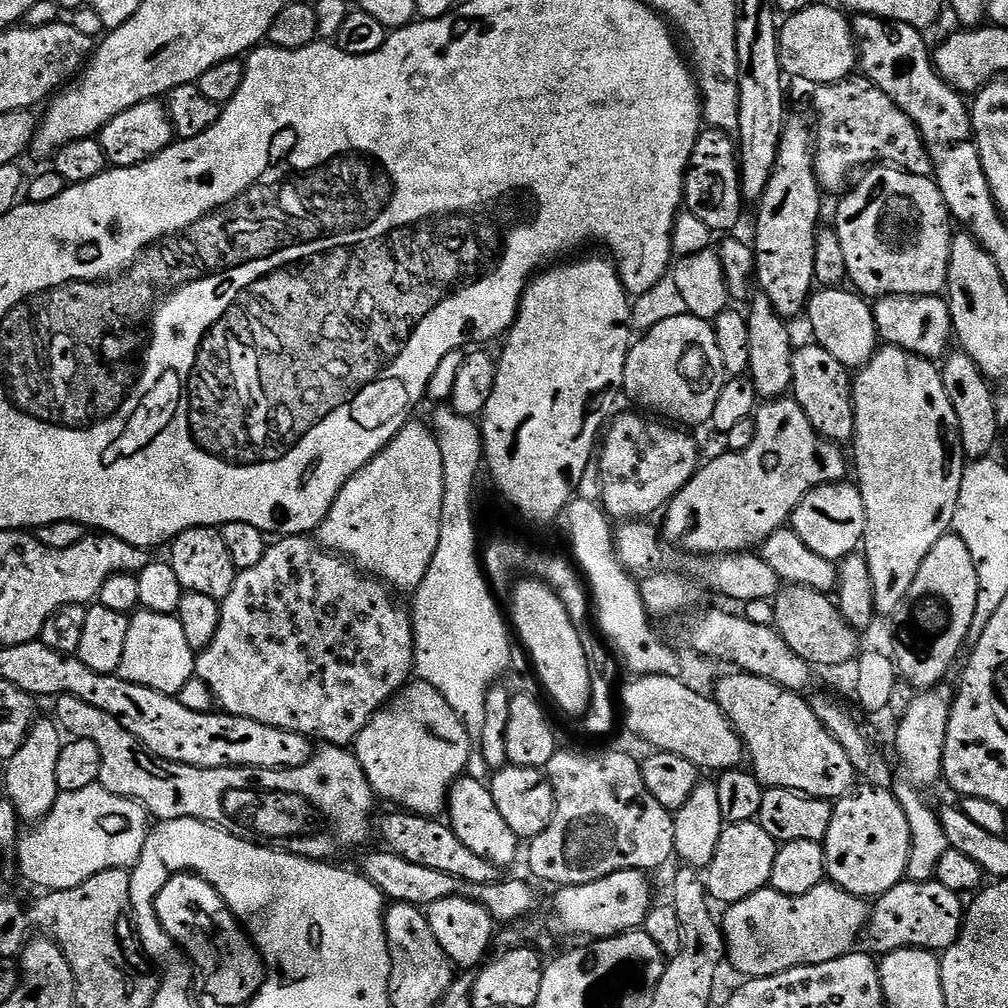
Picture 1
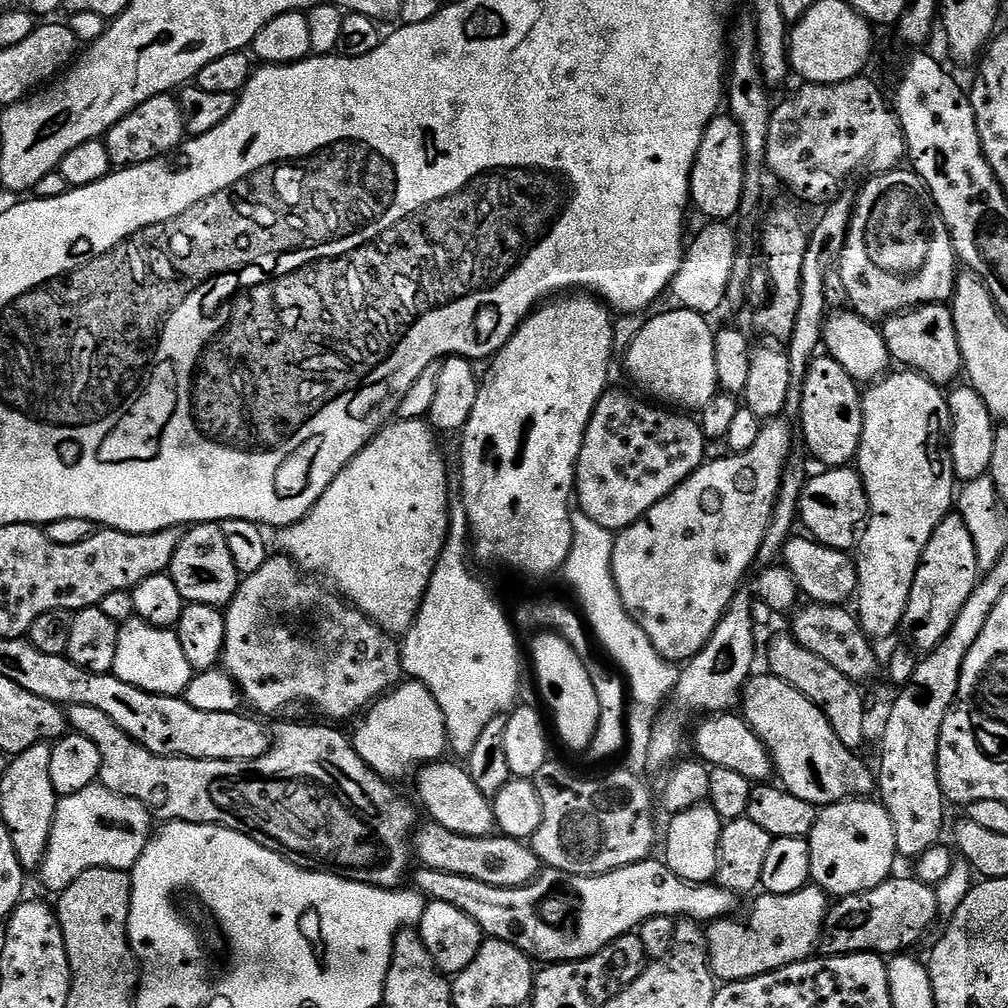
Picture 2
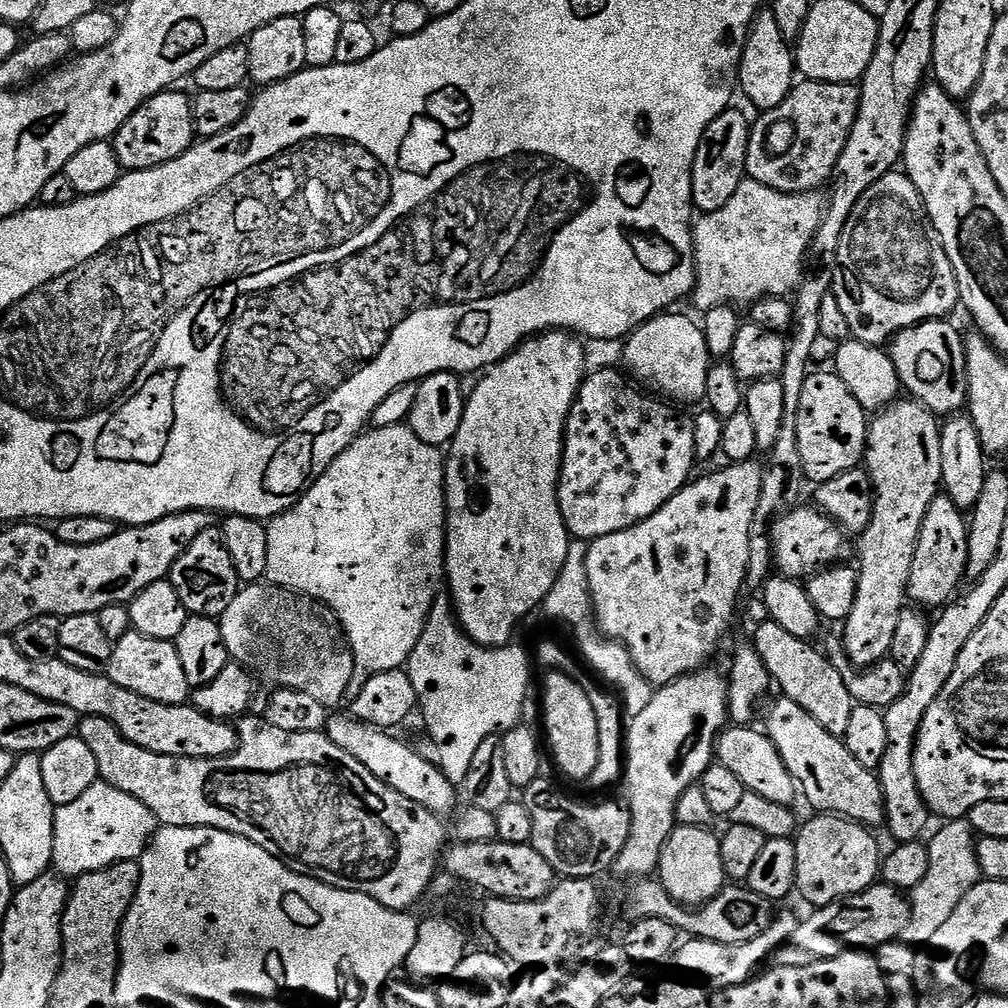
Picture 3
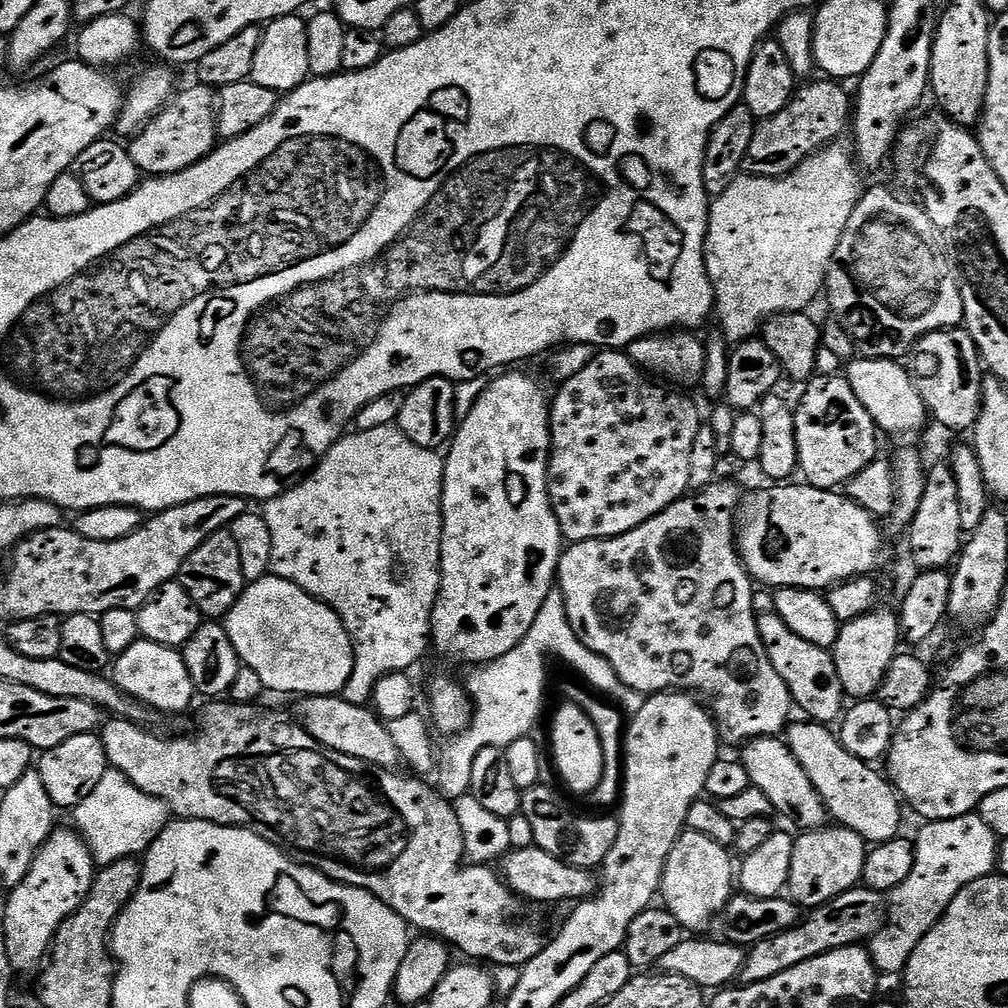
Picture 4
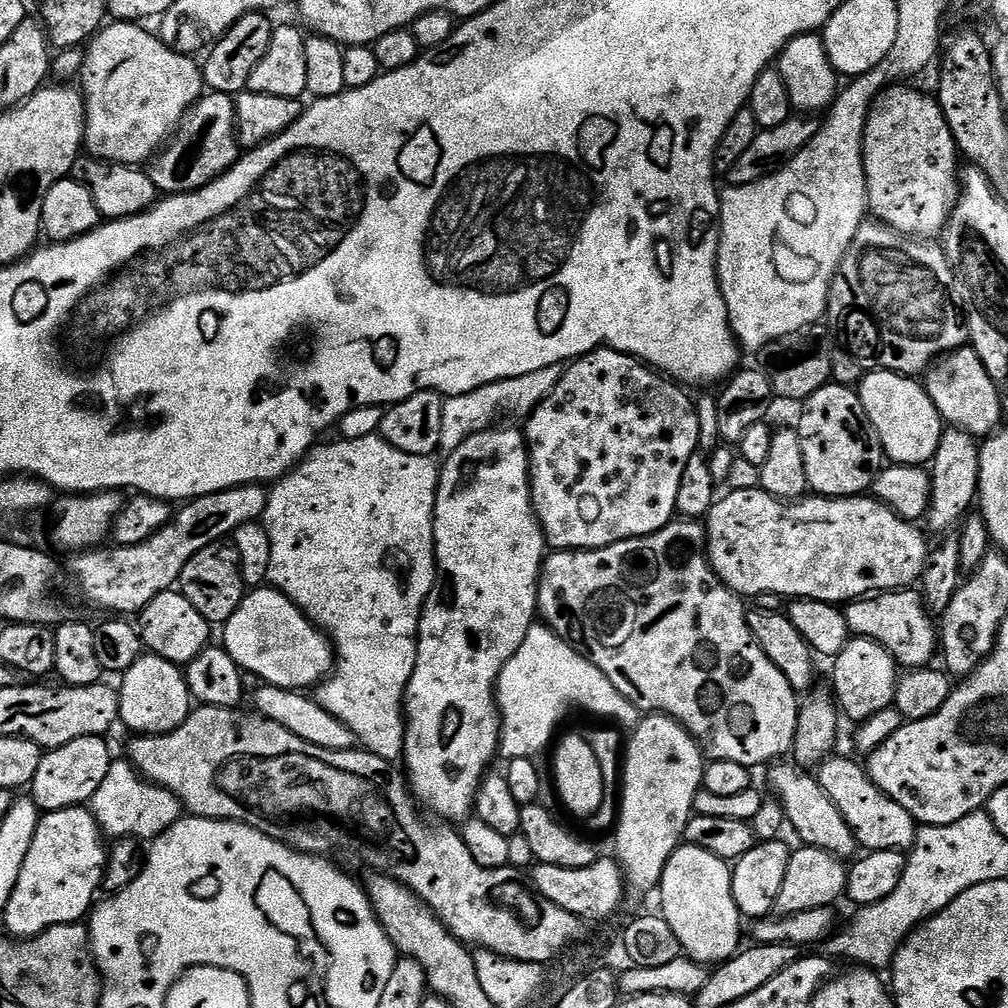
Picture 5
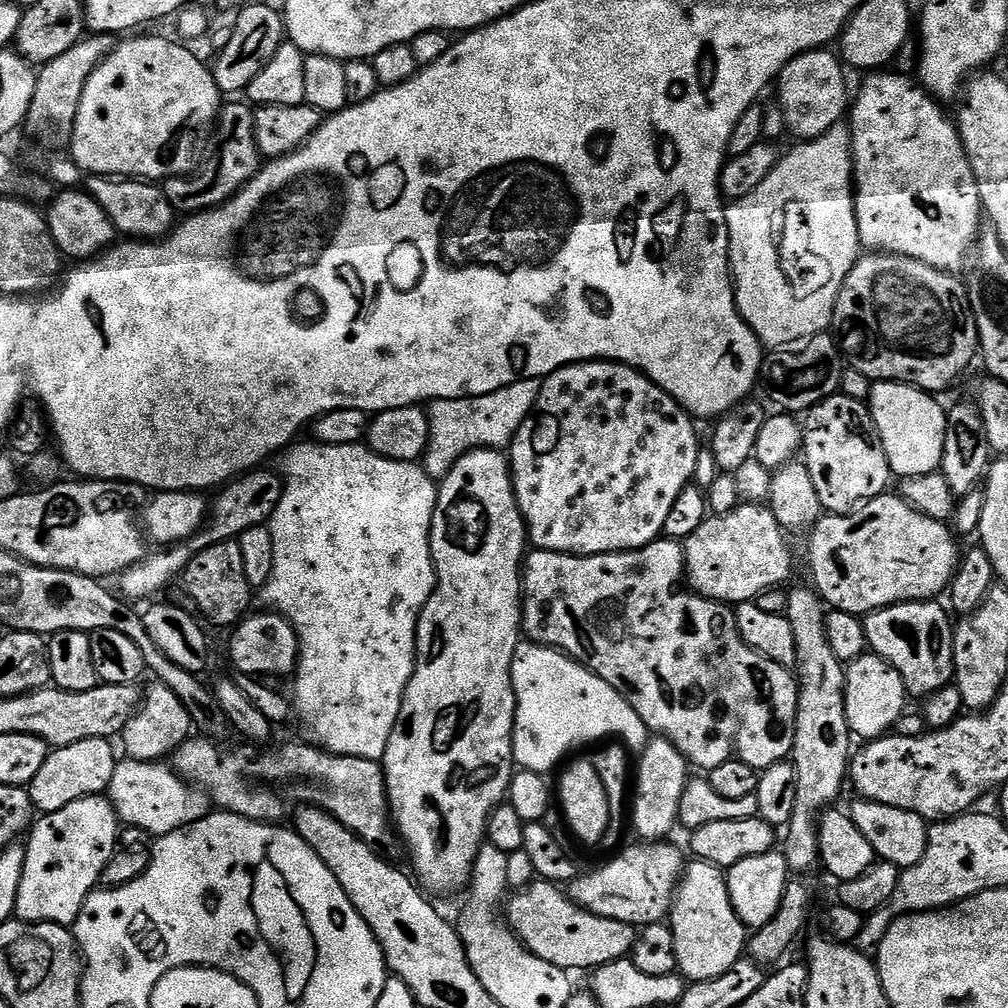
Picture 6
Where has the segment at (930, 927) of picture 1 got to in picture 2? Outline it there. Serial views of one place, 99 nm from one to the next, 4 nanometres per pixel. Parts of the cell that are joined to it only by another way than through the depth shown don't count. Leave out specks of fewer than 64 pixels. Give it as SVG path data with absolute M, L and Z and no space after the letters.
M915 878L896 879L886 879L877 888L866 890L860 895L837 899L829 907L822 933L822 948L825 948L823 951L827 955L849 956L851 952L875 952L877 956L888 958L893 954L904 954L912 950L912 947L927 934L928 927L938 920L935 887Z

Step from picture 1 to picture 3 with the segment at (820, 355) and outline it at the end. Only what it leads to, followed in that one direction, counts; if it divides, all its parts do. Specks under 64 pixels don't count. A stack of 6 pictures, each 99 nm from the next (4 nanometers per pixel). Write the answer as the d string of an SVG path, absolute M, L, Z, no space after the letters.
M809 371L798 403L800 425L795 425L794 431L804 462L805 477L809 481L823 482L838 474L846 474L851 468L861 467L868 451L870 416L839 372Z

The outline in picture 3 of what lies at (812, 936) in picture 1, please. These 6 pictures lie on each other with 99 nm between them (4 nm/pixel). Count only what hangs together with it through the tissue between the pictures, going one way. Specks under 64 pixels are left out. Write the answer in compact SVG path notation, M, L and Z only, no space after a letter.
M777 915L776 919L763 934L758 934L758 938L750 938L750 942L716 942L707 940L701 936L693 936L685 939L679 945L678 957L693 977L707 982L709 985L720 984L721 989L733 988L736 984L746 984L761 971L764 959L771 957L781 946L791 940L796 930L797 917Z

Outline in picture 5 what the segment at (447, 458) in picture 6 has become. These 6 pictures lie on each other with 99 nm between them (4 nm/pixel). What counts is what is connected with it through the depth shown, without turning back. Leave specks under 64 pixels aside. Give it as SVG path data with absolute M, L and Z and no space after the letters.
M554 364L546 366L542 370L534 370L522 378L510 378L509 380L499 380L493 384L482 386L478 390L470 390L466 394L449 396L444 401L442 410L442 438L440 448L445 453L455 450L466 438L470 438L475 432L482 432L489 427L491 416L496 416L499 412L524 412L531 413L536 405L543 402L554 390L556 383L564 377L564 364Z

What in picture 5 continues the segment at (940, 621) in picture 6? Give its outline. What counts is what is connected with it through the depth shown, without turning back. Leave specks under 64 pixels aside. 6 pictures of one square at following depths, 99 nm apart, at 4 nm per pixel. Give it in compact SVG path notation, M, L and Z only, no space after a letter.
M893 590L853 600L842 613L853 637L878 642L896 659L897 665L905 669L931 665L932 655L937 655L937 625L928 617L929 609L922 603L921 597L912 590Z

